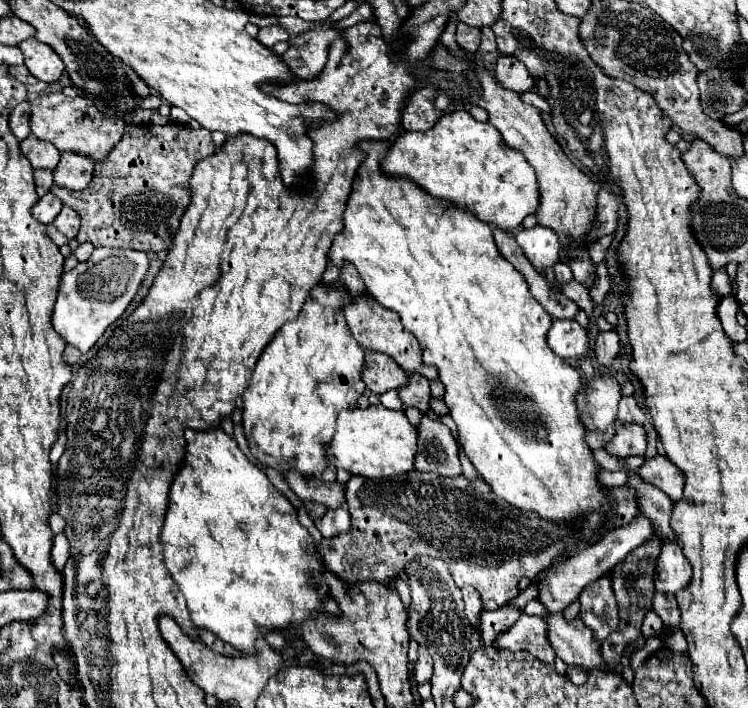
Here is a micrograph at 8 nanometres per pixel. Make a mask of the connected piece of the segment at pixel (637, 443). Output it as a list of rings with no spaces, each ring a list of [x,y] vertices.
[[[618,420],[618,428],[614,438],[606,444],[606,450],[628,458],[628,456],[644,456],[646,454],[646,430],[644,426],[640,426],[638,422],[620,422]]]

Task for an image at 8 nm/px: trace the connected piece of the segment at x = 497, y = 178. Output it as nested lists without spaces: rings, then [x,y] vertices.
[[[458,110],[458,112],[442,116],[426,132],[404,132],[402,136],[398,136],[390,144],[386,156],[382,158],[380,168],[388,176],[412,180],[432,198],[446,200],[470,212],[478,220],[486,222],[490,228],[512,230],[518,224],[522,224],[522,220],[528,214],[534,214],[538,208],[538,184],[536,184],[534,168],[526,162],[522,152],[506,146],[500,132],[492,124],[474,120],[466,110]]]

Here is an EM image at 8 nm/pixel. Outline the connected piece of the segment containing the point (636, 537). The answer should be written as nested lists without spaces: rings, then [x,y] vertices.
[[[640,514],[638,518],[634,518],[630,524],[624,524],[620,528],[614,528],[612,532],[606,532],[598,544],[594,544],[590,548],[584,548],[578,554],[570,556],[566,560],[566,564],[562,564],[562,566],[552,566],[548,570],[548,574],[544,574],[540,578],[538,600],[544,604],[546,610],[550,610],[550,612],[562,612],[570,602],[574,602],[580,596],[580,592],[590,582],[598,580],[608,570],[612,570],[618,562],[622,562],[626,558],[628,552],[632,552],[634,548],[642,546],[646,542],[646,538],[650,538],[650,536],[658,536],[658,532],[656,532],[654,524],[644,514]]]

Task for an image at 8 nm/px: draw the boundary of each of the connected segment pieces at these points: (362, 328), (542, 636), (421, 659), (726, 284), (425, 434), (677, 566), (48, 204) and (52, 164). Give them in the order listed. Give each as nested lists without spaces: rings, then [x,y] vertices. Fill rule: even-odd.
[[[360,294],[360,296],[356,296],[356,300],[354,300],[352,304],[348,304],[348,306],[344,306],[342,312],[344,312],[344,318],[346,318],[346,322],[348,322],[348,328],[350,328],[352,336],[354,336],[354,340],[356,340],[362,348],[388,354],[404,372],[418,372],[420,376],[424,376],[424,378],[428,378],[428,380],[438,378],[436,368],[424,364],[420,344],[418,344],[418,340],[416,340],[414,334],[410,334],[410,332],[404,330],[398,312],[380,306],[370,294]]]
[[[523,612],[510,630],[496,636],[492,648],[508,648],[510,652],[528,650],[538,660],[552,664],[556,654],[548,644],[547,627],[545,619]]]
[[[420,646],[420,650],[418,650],[418,662],[416,662],[416,670],[414,670],[414,678],[416,678],[418,684],[422,684],[422,682],[428,682],[430,676],[432,676],[432,660],[430,660],[428,648]]]
[[[718,268],[714,270],[714,276],[712,276],[712,288],[718,296],[728,296],[732,292],[732,286],[730,286],[730,276],[726,274],[726,268]]]
[[[428,416],[418,424],[418,444],[416,470],[438,472],[442,476],[460,476],[462,466],[458,460],[458,442],[452,432]]]
[[[662,538],[662,548],[656,564],[656,578],[654,578],[656,590],[664,594],[666,592],[676,594],[690,582],[690,578],[692,578],[692,568],[682,552],[682,546]]]
[[[48,192],[44,198],[38,200],[38,204],[32,208],[32,214],[36,220],[40,220],[42,224],[50,224],[54,222],[54,218],[58,216],[58,212],[62,210],[62,202],[52,194]]]
[[[28,136],[26,140],[22,140],[20,142],[20,150],[30,160],[32,168],[54,170],[58,166],[60,152],[52,144],[46,144],[46,142],[38,140],[36,136]]]

